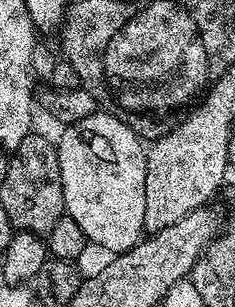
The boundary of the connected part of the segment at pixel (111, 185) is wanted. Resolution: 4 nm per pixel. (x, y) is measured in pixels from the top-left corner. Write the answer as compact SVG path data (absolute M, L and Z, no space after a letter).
M95 112L92 116L84 116L76 124L65 127L61 132L62 139L57 139L58 159L60 160L60 180L64 188L64 204L66 213L80 224L80 232L84 232L87 243L99 246L102 250L110 250L111 255L121 254L138 245L143 237L144 224L144 180L146 179L147 147L143 139L133 130L129 121L109 112Z

